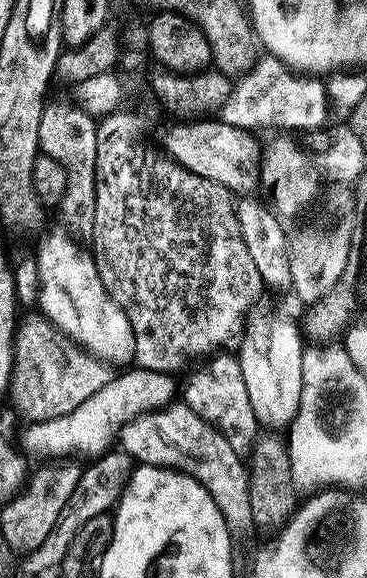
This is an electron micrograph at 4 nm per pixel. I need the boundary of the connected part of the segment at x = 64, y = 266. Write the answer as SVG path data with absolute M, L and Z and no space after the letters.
M51 236L39 248L38 307L58 331L89 355L108 366L130 365L135 358L133 326L129 326L123 308L104 290L92 255L82 252L67 236Z

